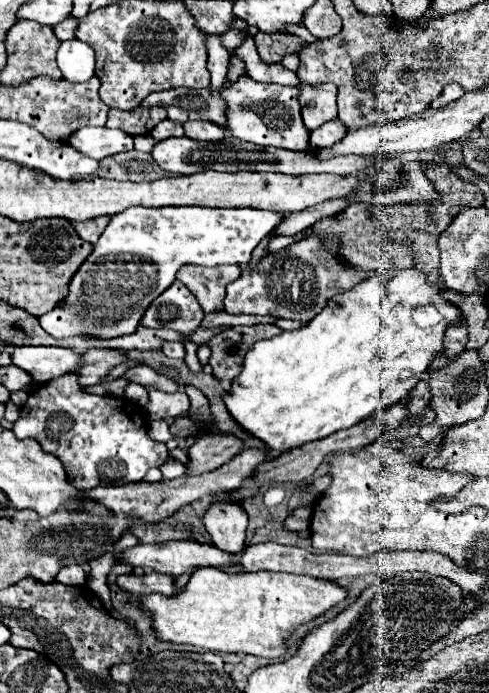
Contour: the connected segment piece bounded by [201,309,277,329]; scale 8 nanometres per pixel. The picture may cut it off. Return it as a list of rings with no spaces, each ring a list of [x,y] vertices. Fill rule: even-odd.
[[[213,311],[213,313],[207,313],[201,327],[203,329],[227,329],[227,327],[233,327],[233,325],[257,325],[257,323],[276,323],[277,318],[270,315],[233,315],[233,313],[227,313],[227,311]]]

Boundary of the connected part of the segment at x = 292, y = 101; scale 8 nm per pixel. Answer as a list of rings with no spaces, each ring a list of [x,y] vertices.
[[[241,75],[237,81],[227,83],[221,91],[225,101],[225,115],[227,115],[227,133],[241,139],[251,141],[257,145],[273,145],[291,151],[303,151],[309,147],[309,131],[301,119],[301,105],[299,105],[299,85],[283,87],[271,83],[257,83],[247,75]]]

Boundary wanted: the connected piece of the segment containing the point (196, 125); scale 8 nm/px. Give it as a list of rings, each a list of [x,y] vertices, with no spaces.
[[[189,121],[183,123],[183,127],[185,127],[185,135],[197,141],[221,141],[225,137],[225,129],[209,121]]]

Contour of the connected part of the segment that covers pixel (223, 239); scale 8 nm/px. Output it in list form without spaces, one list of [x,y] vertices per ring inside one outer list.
[[[131,207],[123,213],[111,217],[109,225],[101,233],[95,243],[91,255],[81,263],[77,273],[71,277],[69,291],[63,299],[63,305],[51,309],[49,313],[37,317],[43,331],[47,331],[55,339],[67,337],[89,337],[89,339],[115,339],[123,335],[131,335],[137,331],[141,317],[147,307],[157,299],[173,281],[175,273],[181,265],[195,263],[213,267],[215,263],[235,263],[247,265],[251,259],[251,251],[259,245],[259,241],[273,231],[273,227],[281,221],[283,213],[257,211],[257,209],[207,209],[207,207],[167,207],[167,209],[143,209]]]

